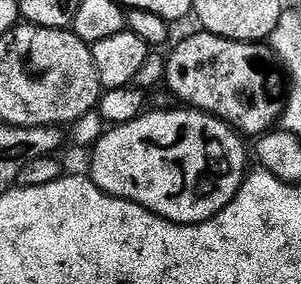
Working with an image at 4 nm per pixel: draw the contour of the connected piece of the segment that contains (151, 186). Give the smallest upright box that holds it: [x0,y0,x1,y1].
[89,109,186,211]

